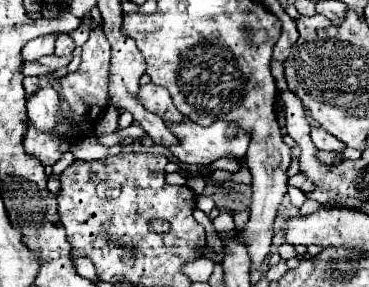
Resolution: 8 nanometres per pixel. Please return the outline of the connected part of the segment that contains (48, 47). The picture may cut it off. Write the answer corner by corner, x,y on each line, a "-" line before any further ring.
42,35
38,39
32,39
30,43
24,45
21,51
22,59
24,61
36,61
44,55
52,55
54,53
54,35

